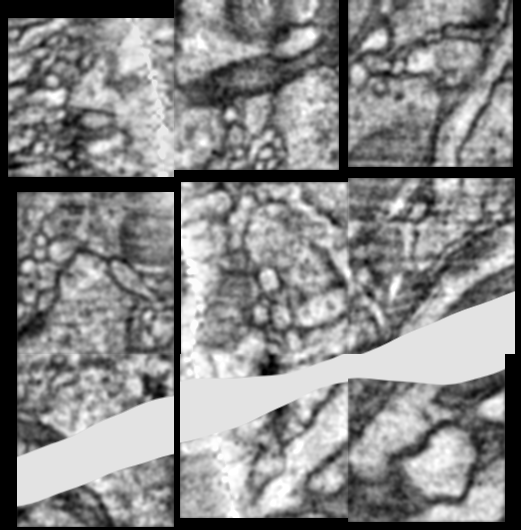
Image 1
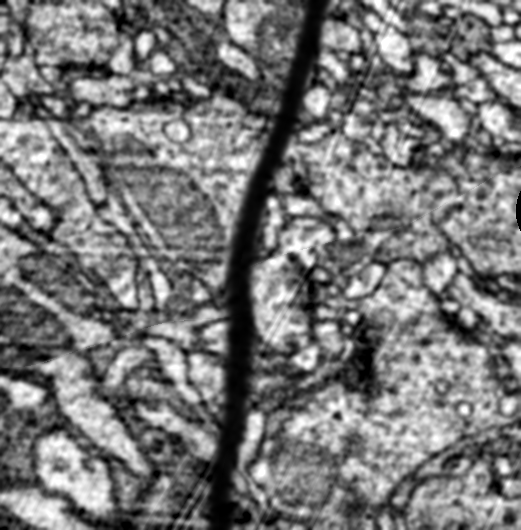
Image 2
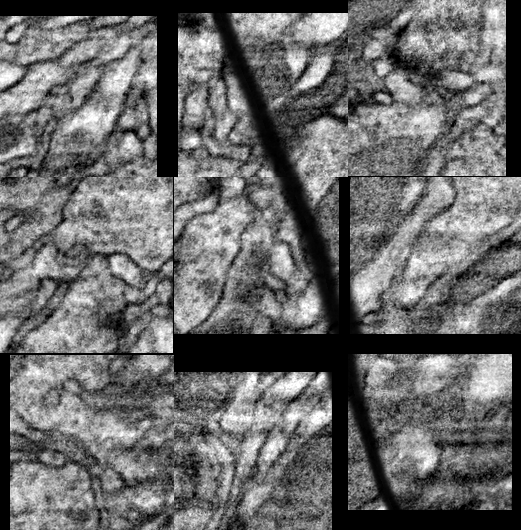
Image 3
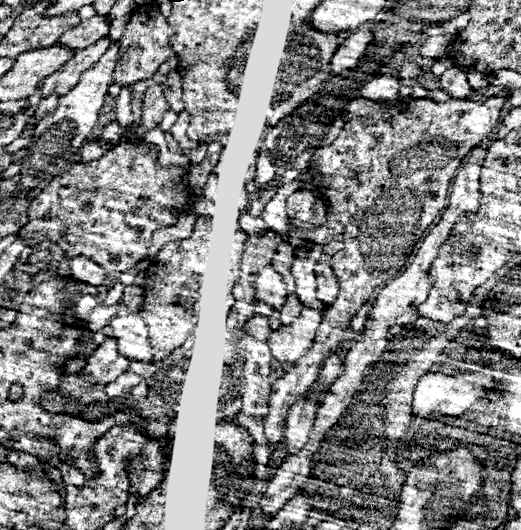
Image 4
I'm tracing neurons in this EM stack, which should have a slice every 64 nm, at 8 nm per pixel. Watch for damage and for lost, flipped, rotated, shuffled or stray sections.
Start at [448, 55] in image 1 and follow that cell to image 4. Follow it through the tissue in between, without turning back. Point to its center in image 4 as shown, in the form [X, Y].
[453, 80]

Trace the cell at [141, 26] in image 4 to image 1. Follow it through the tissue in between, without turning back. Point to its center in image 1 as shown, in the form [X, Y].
[172, 34]

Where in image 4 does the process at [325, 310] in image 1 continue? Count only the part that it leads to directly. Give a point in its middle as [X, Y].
[287, 345]

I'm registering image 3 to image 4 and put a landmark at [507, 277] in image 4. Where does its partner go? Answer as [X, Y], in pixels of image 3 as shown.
[481, 261]

